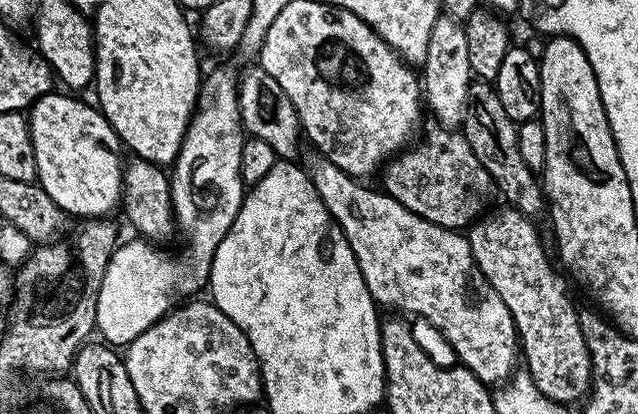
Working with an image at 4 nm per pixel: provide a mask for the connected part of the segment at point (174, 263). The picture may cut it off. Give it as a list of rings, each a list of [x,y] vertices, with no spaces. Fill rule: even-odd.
[[[215,70],[202,79],[199,100],[195,113],[183,137],[179,155],[169,170],[171,180],[171,208],[178,233],[183,233],[187,247],[176,258],[170,258],[158,250],[158,245],[147,240],[116,245],[101,280],[101,292],[97,296],[97,316],[95,330],[104,343],[115,348],[125,348],[141,332],[145,332],[155,322],[160,322],[184,300],[190,299],[211,280],[211,261],[217,252],[217,244],[225,240],[225,232],[233,224],[243,203],[245,187],[241,180],[241,148],[245,131],[239,111],[239,78],[231,70]]]

